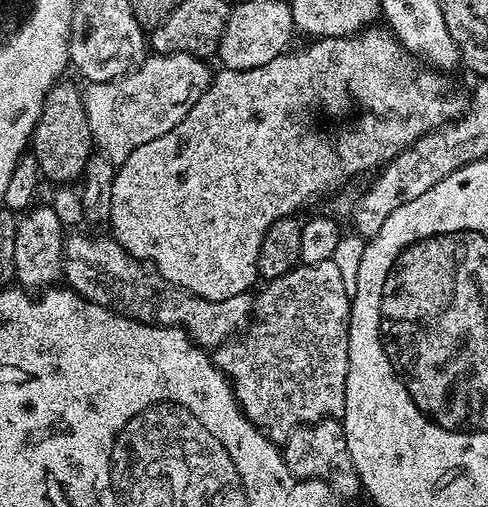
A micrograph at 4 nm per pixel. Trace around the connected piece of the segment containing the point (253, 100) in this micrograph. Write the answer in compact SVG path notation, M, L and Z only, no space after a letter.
M367 27L358 35L347 37L322 37L313 40L313 45L305 49L293 48L279 57L270 59L270 63L262 63L262 67L253 69L221 68L213 76L208 90L190 107L186 119L178 123L166 135L158 135L158 139L150 139L150 143L142 143L138 151L130 151L130 155L116 170L114 179L114 195L110 199L110 233L114 240L128 252L131 257L147 263L157 273L161 273L167 281L198 295L202 299L231 299L233 295L249 292L252 284L258 281L256 264L258 263L258 247L262 247L262 239L270 227L283 217L299 214L300 208L311 197L320 197L323 193L332 193L336 185L344 185L351 177L364 173L367 169L379 170L388 164L403 149L409 149L420 137L441 129L465 114L460 101L460 93L452 81L447 81L445 74L439 69L423 64L419 57L408 52L401 45L392 30L387 27Z

